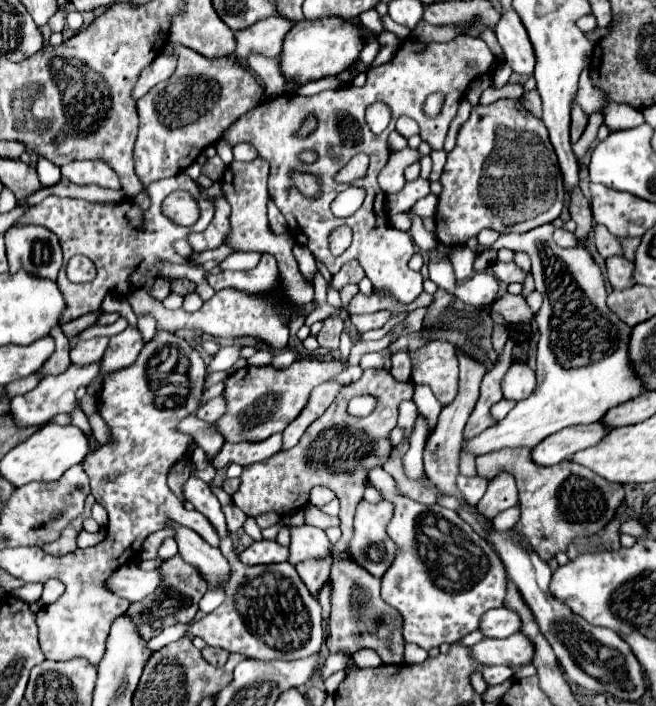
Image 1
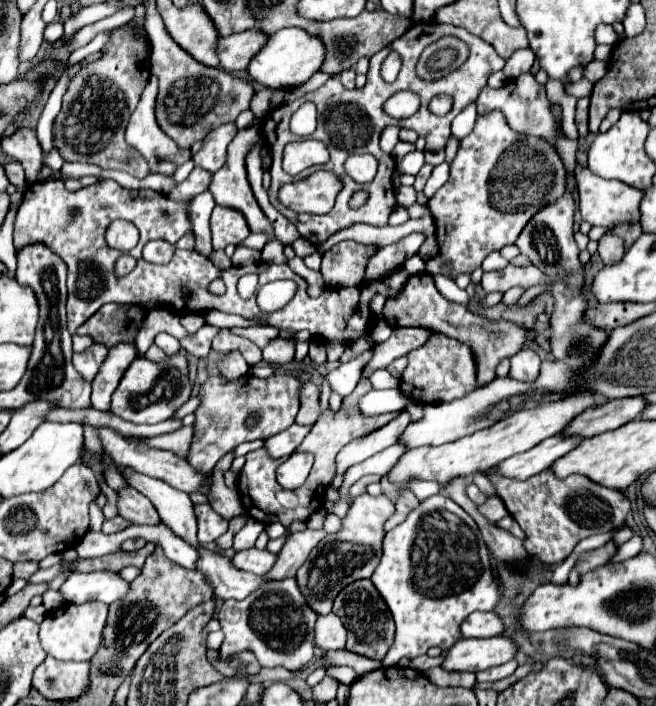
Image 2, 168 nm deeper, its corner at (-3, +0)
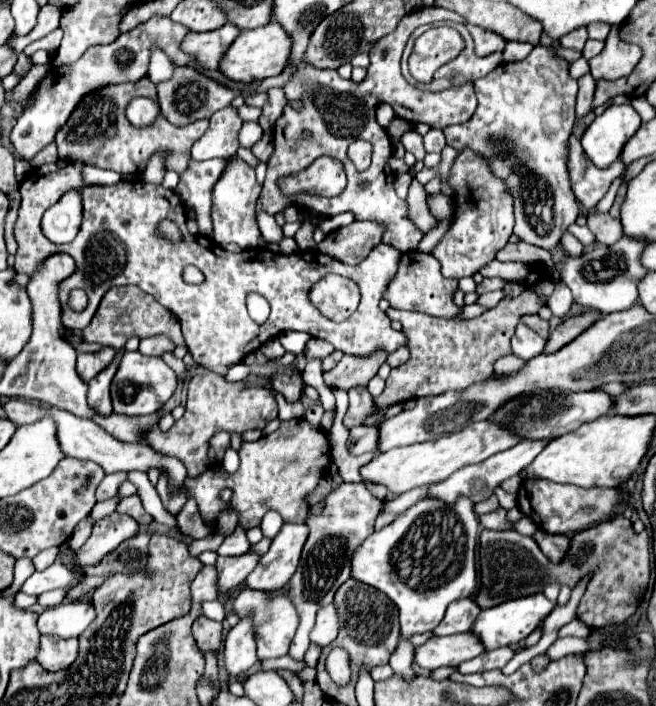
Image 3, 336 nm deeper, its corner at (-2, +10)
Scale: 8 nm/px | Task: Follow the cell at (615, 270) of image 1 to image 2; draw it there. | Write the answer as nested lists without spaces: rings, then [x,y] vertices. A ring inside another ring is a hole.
[[[605,234],[601,240],[599,240],[599,256],[603,260],[605,266],[613,266],[615,262],[623,260],[623,254],[625,254],[625,248],[623,248],[623,240],[613,236],[613,234]]]

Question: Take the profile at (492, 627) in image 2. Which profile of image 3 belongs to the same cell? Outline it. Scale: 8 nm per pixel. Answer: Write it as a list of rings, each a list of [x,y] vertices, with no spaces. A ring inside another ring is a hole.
[[[472,598],[456,600],[454,604],[448,606],[442,624],[438,624],[438,628],[434,628],[432,634],[436,634],[436,636],[450,636],[450,634],[468,632],[472,628],[472,624],[474,624],[478,614],[480,614],[480,608],[478,608],[478,604]]]

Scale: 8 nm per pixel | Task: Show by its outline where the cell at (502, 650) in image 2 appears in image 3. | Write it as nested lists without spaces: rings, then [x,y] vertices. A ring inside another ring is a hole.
[[[466,632],[460,636],[432,636],[426,644],[414,648],[414,662],[424,670],[436,670],[442,666],[456,668],[464,660],[482,654],[484,648],[474,634]]]

